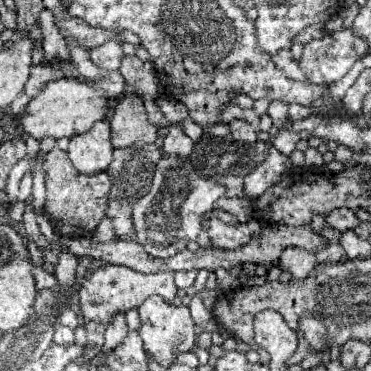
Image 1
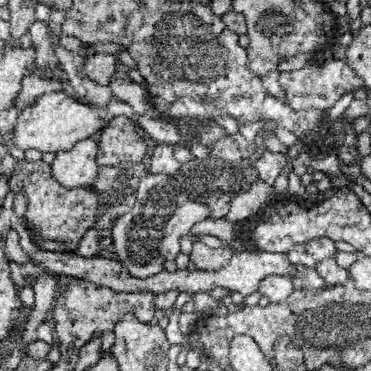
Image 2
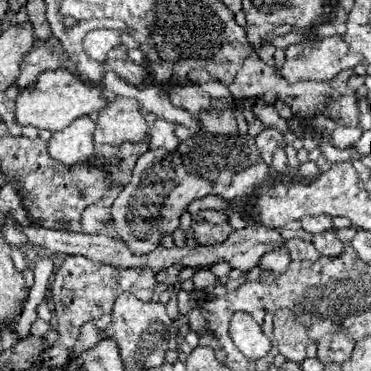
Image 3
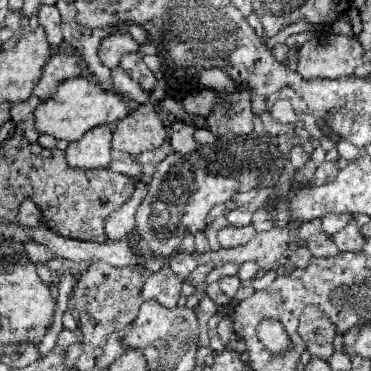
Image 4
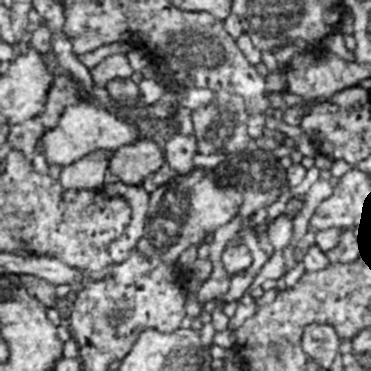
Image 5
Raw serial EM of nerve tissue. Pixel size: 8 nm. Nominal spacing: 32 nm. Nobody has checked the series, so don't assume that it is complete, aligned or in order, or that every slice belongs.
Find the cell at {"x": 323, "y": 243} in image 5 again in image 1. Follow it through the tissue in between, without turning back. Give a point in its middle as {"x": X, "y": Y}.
{"x": 344, "y": 219}

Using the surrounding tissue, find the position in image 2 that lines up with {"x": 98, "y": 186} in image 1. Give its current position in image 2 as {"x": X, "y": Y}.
{"x": 81, "y": 202}

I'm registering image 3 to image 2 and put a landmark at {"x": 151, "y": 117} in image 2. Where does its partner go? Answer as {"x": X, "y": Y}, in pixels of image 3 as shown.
{"x": 148, "y": 93}

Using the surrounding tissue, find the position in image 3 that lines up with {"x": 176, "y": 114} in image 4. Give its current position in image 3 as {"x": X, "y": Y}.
{"x": 160, "y": 110}

